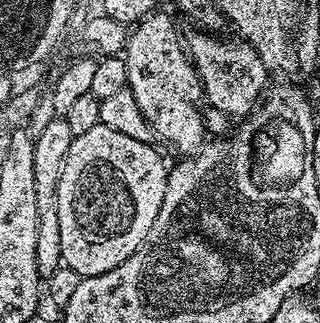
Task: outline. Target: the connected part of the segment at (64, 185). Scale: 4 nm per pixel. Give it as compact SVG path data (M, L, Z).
M97 123L88 129L88 133L80 133L74 137L72 145L68 145L68 157L64 157L64 169L60 173L60 185L58 186L58 220L60 221L60 253L62 262L80 277L87 275L99 275L108 273L108 269L116 269L129 257L133 251L141 245L144 237L148 237L148 229L152 229L152 221L156 221L156 213L160 213L160 205L164 201L164 189L166 188L166 176L168 163L158 156L157 146L136 141L133 137L127 137L125 133L116 133L116 129L108 129L108 125Z

